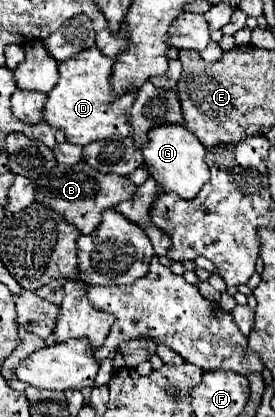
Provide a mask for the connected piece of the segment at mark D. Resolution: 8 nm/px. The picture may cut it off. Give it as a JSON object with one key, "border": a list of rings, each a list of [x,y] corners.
{"border":[[[96,47],[84,49],[70,59],[58,65],[58,83],[48,93],[48,101],[42,111],[42,119],[64,131],[66,141],[72,145],[88,145],[92,141],[102,141],[112,135],[130,137],[132,125],[128,123],[128,111],[134,103],[136,91],[126,93],[126,97],[118,97],[118,101],[110,103],[110,73],[112,59],[98,53]]]}

